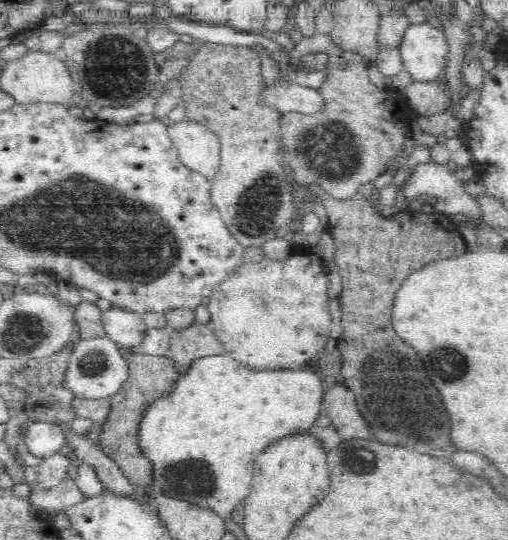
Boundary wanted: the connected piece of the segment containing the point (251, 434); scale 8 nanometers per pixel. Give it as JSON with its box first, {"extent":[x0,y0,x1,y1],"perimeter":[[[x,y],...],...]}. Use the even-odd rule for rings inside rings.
{"extent":[139,355,325,519],"perimeter":[[[208,355],[195,359],[191,364],[191,369],[185,372],[185,375],[177,381],[175,391],[169,393],[167,397],[161,397],[149,405],[139,427],[139,449],[153,464],[154,477],[151,489],[157,491],[149,491],[147,494],[153,495],[155,492],[161,493],[166,497],[172,499],[181,499],[186,503],[197,505],[201,508],[213,510],[221,517],[229,519],[229,515],[235,506],[241,504],[251,493],[255,465],[253,461],[257,459],[257,455],[261,451],[265,451],[269,445],[273,445],[275,441],[283,439],[283,437],[291,437],[291,435],[299,435],[299,433],[307,433],[307,431],[315,430],[314,424],[319,414],[322,413],[322,401],[324,397],[325,383],[322,375],[317,375],[317,372],[309,366],[301,367],[299,369],[267,369],[267,371],[255,371],[249,367],[243,367],[241,363],[233,359],[230,355]]]}

